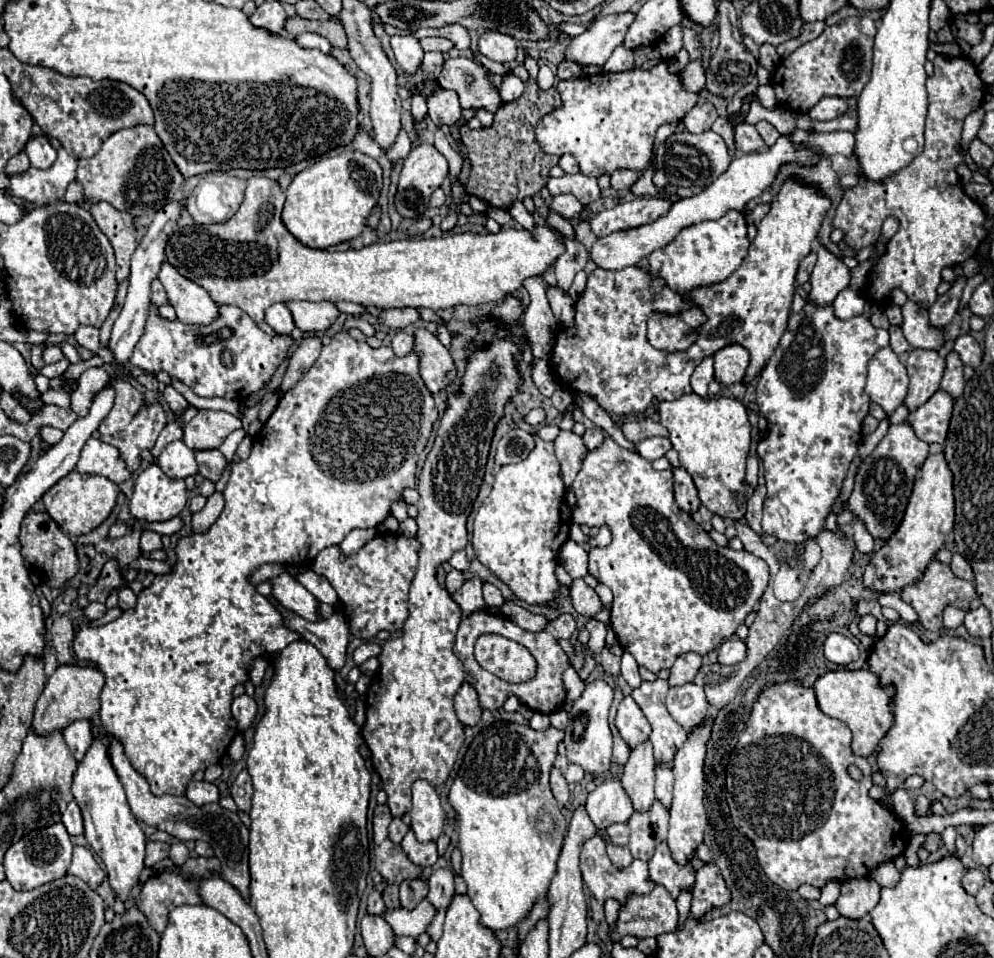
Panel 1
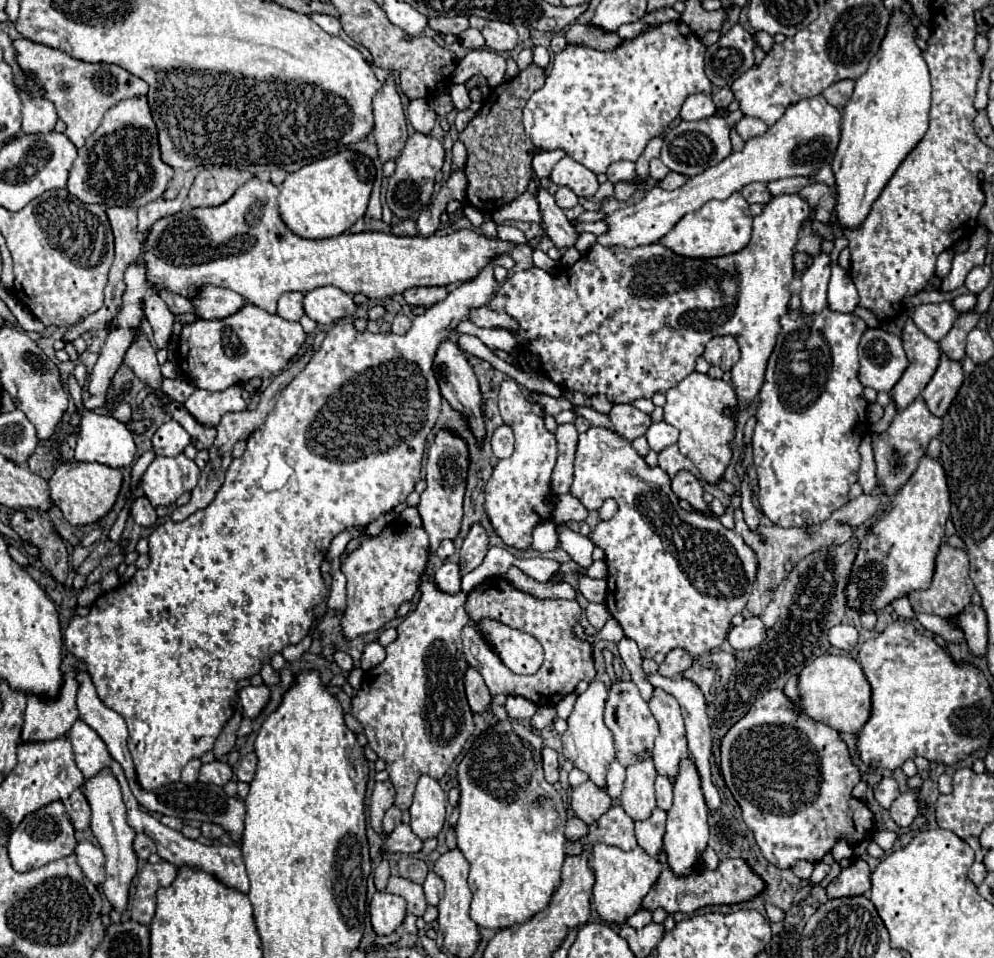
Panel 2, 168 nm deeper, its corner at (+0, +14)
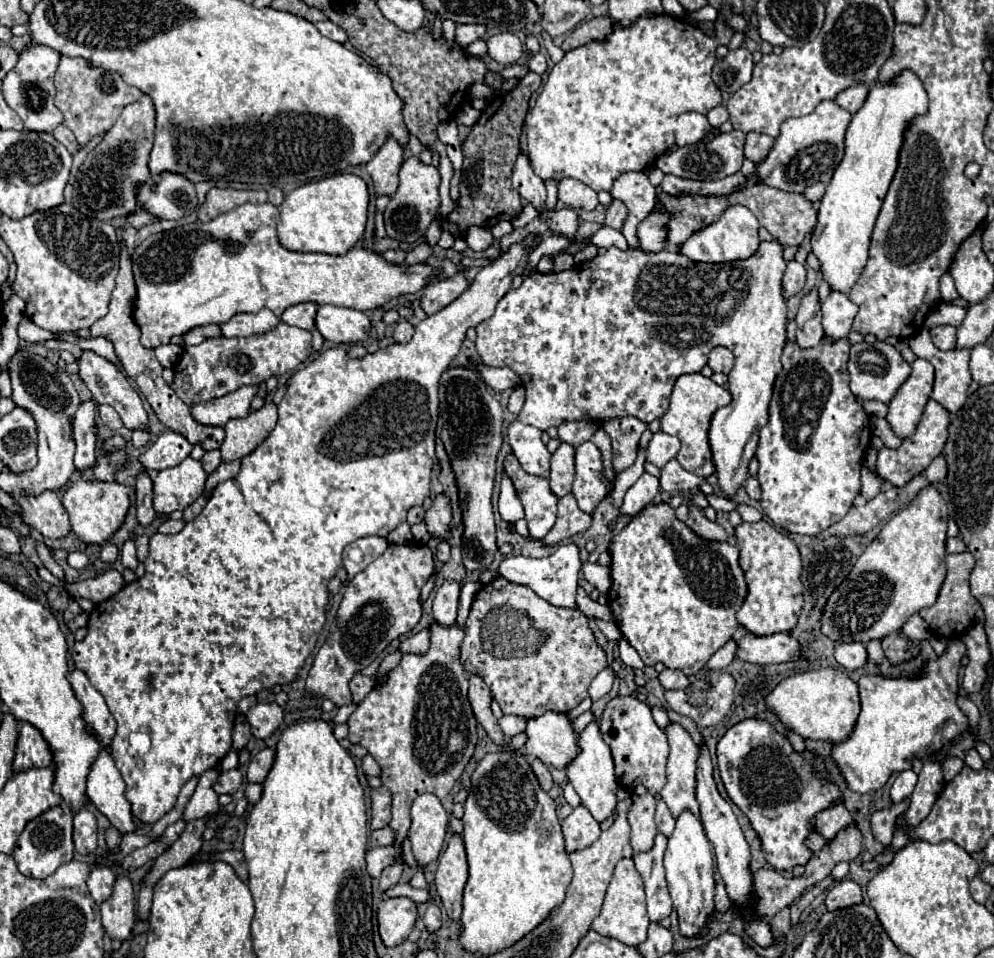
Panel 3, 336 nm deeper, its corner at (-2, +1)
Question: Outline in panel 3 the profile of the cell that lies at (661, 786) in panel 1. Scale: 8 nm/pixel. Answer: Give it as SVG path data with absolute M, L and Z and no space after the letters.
M658 798L658 808L656 808L656 824L658 824L658 830L666 836L672 834L674 830L674 816L670 814L666 802L662 798Z

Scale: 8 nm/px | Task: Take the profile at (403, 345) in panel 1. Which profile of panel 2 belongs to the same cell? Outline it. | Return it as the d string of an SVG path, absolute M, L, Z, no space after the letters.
M398 313L398 315L394 317L394 321L392 321L392 333L402 335L402 333L406 333L406 331L410 329L410 325L412 325L412 321L410 321L406 315Z

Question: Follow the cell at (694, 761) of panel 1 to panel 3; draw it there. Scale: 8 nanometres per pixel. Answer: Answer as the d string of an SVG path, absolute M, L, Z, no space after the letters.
M684 810L676 820L676 828L668 838L664 866L674 910L678 912L680 934L696 936L702 932L704 924L714 912L714 870L712 870L714 860L712 860L712 846L704 834L704 826L700 818L694 816L690 810Z

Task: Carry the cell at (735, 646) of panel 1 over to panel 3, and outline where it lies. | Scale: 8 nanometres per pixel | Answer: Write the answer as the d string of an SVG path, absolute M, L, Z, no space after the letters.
M786 632L770 634L770 636L756 636L746 634L738 640L736 656L744 662L752 664L780 664L796 658L800 654L800 644Z

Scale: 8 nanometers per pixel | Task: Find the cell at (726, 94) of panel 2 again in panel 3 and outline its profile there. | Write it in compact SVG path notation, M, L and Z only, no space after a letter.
M716 106L716 108L712 108L706 116L708 116L708 122L710 122L714 128L718 128L720 124L724 124L724 122L728 120L728 110L726 110L724 106Z

